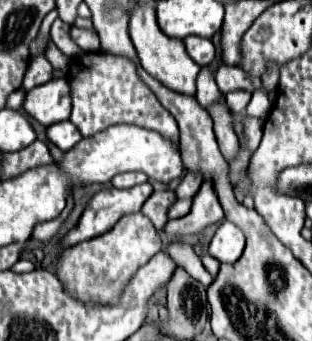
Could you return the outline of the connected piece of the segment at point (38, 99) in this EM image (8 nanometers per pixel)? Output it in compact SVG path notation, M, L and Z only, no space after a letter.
M66 78L50 80L42 86L32 88L26 94L24 102L24 110L44 126L68 120L70 108L72 108L70 84Z

